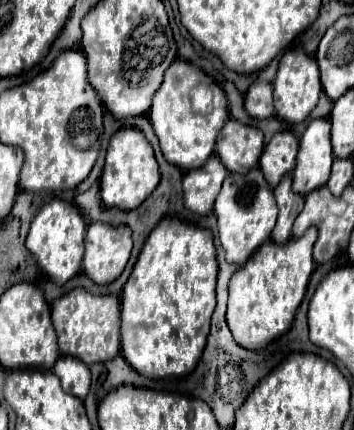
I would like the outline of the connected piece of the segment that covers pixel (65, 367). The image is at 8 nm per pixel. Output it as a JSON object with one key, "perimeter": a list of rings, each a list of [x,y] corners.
{"perimeter":[[[59,357],[55,363],[55,375],[61,379],[63,391],[69,395],[75,395],[79,399],[85,399],[91,387],[91,373],[89,367],[83,361],[77,361],[75,357]]]}

